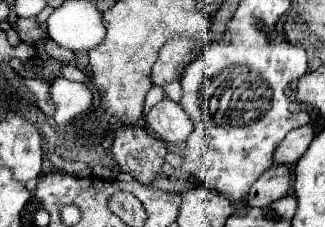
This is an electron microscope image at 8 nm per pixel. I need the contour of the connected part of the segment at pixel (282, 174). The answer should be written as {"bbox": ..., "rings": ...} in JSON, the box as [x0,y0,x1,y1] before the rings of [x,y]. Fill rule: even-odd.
{"bbox":[249,164,291,208],"rings":[[[273,164],[267,168],[249,190],[249,204],[257,208],[267,208],[271,202],[289,194],[291,188],[291,168],[289,164]]]}

